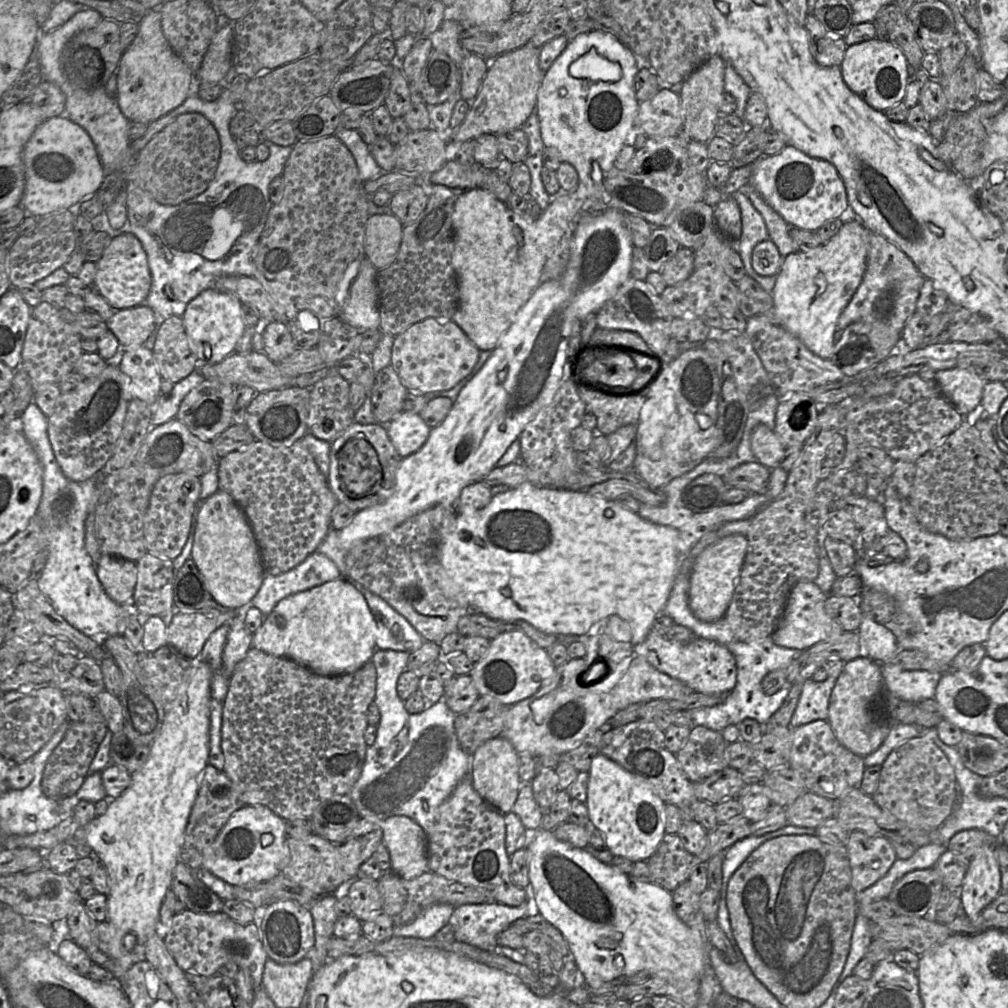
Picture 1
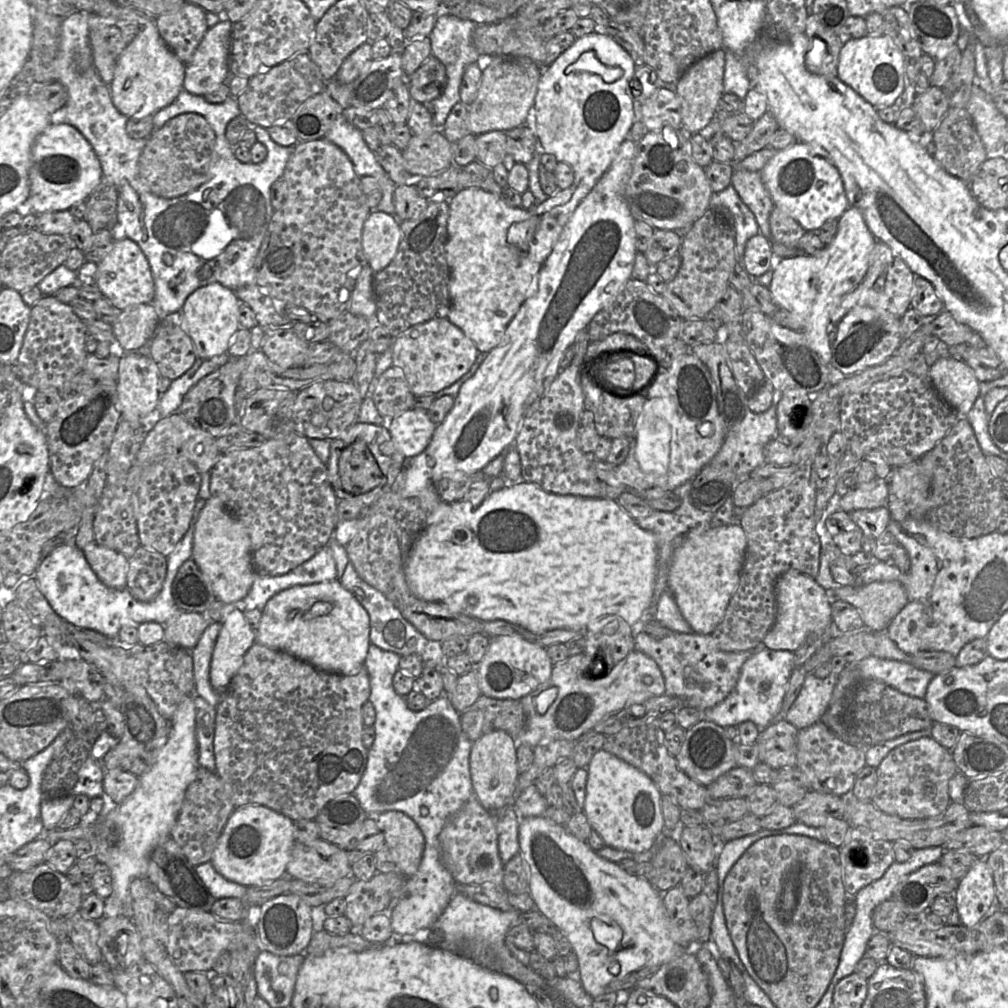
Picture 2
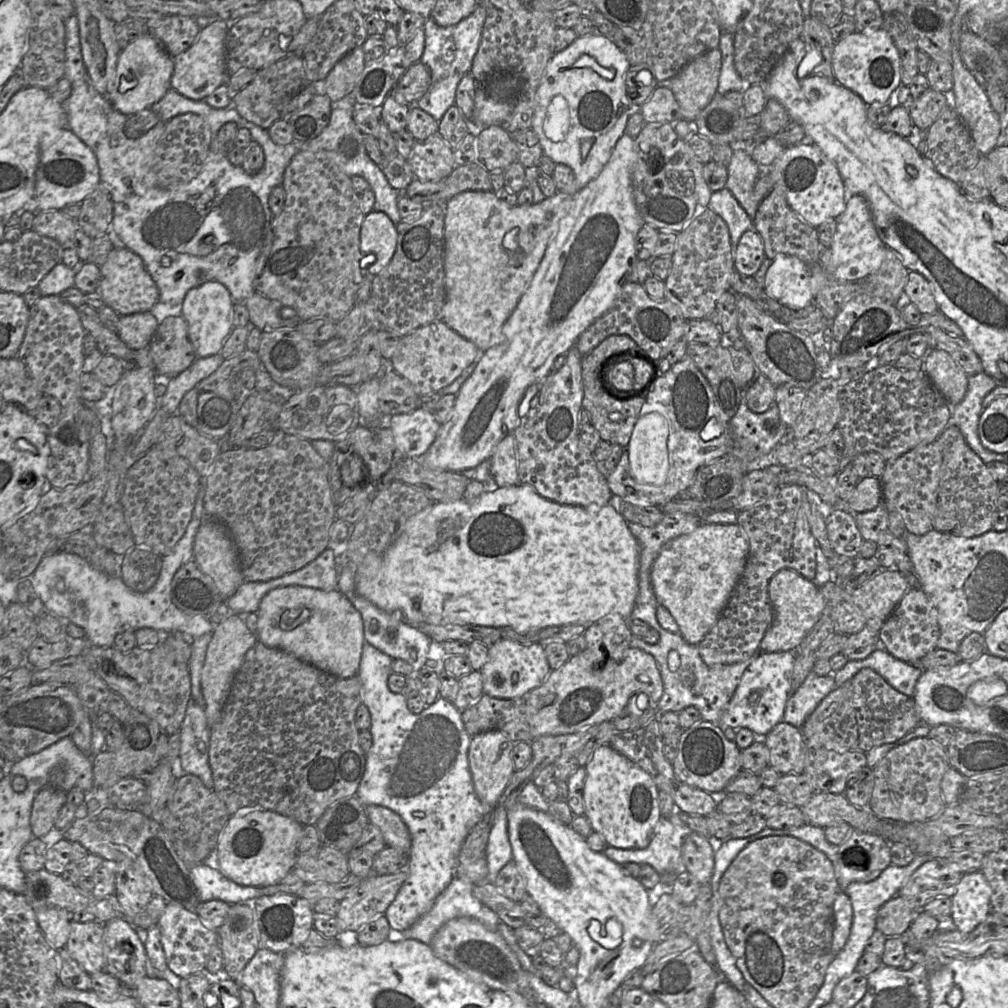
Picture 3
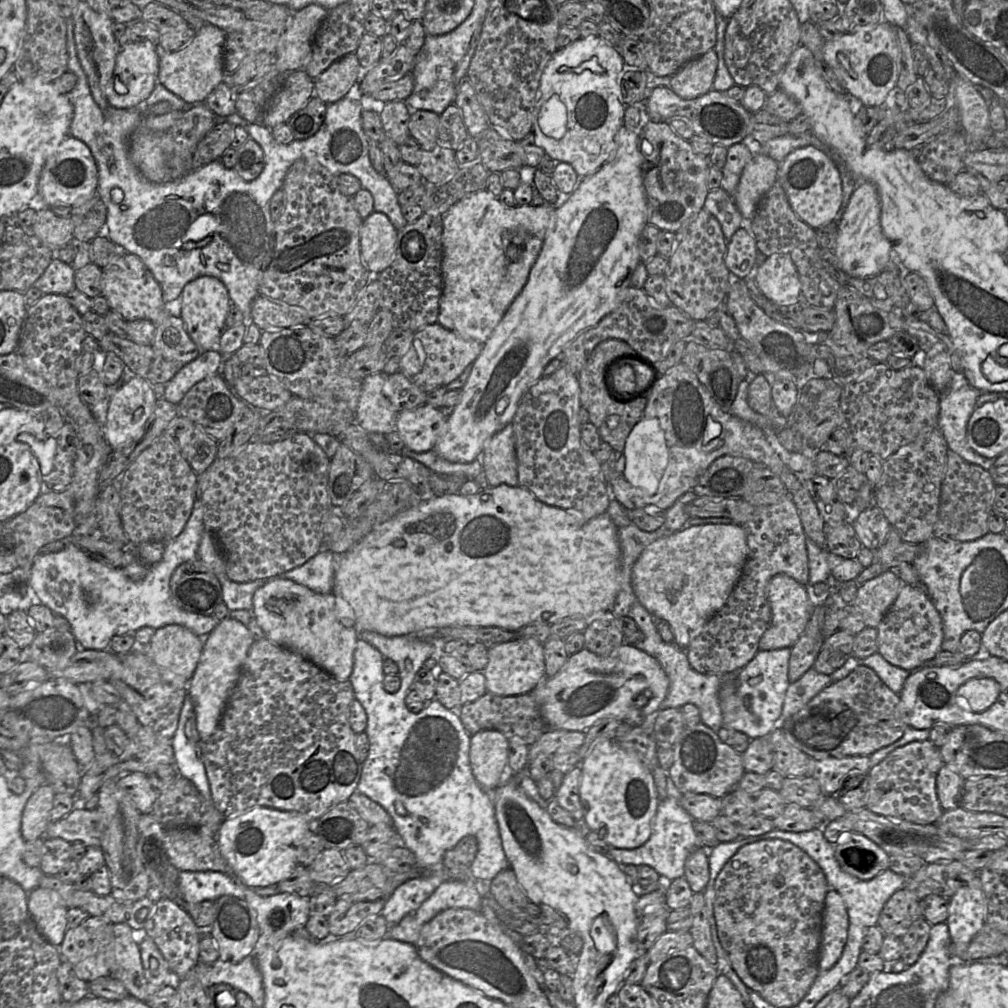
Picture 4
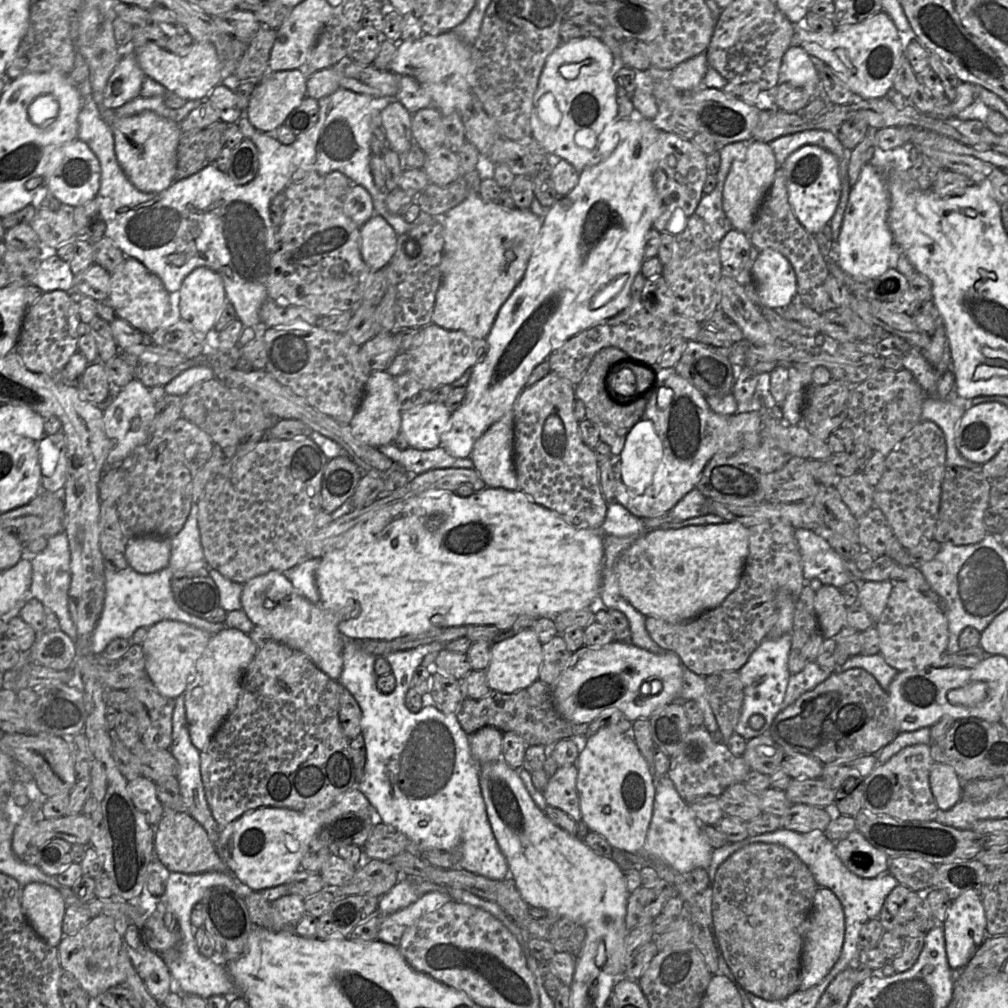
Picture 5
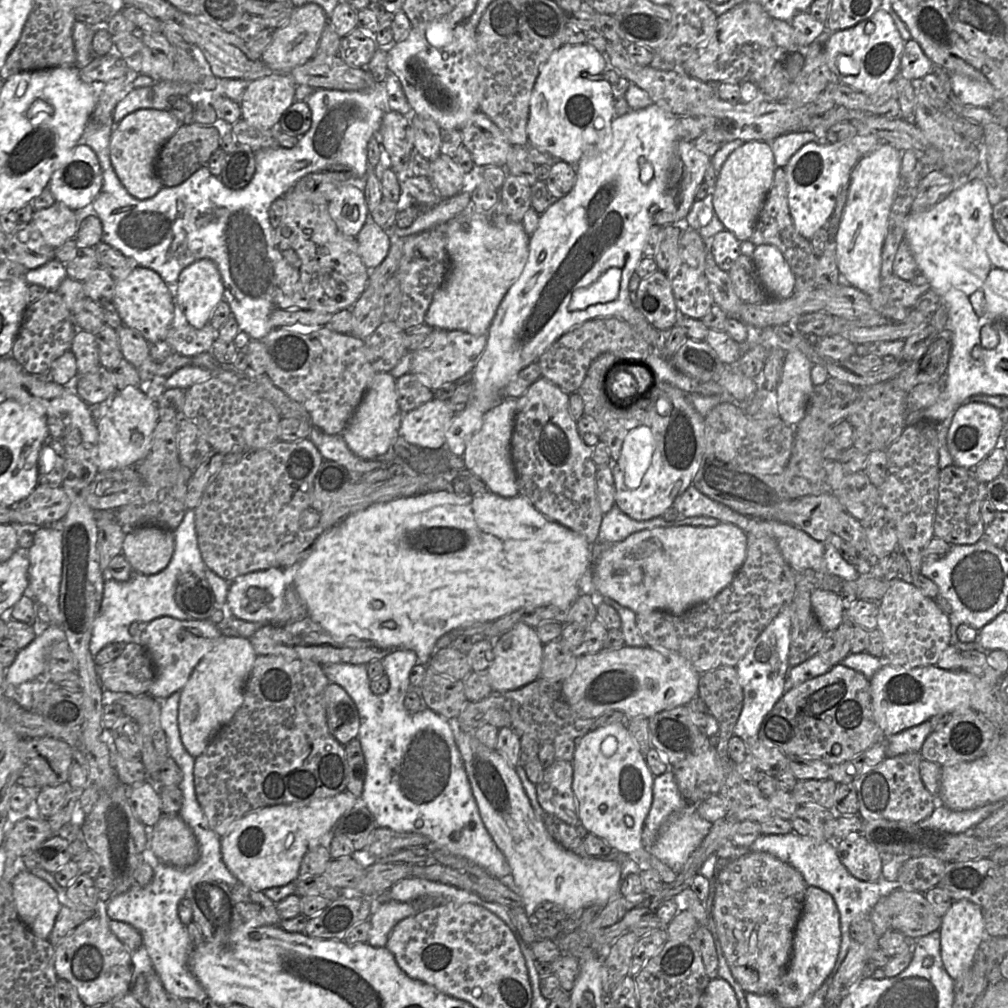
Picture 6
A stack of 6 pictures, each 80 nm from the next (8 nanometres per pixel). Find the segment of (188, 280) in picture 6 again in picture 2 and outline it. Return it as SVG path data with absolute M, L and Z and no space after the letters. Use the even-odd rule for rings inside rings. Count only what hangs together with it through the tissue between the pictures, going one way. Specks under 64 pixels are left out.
M219 283L201 287L188 296L181 312L186 332L194 344L197 358L222 359L227 355L229 346L240 329L239 303L240 300L235 291Z

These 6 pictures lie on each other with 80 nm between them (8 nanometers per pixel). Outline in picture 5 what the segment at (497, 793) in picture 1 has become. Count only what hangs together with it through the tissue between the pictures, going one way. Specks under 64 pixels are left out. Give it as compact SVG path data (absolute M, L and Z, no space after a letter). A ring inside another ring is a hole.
M486 726L470 736L470 751L478 766L502 759L503 734L495 727Z

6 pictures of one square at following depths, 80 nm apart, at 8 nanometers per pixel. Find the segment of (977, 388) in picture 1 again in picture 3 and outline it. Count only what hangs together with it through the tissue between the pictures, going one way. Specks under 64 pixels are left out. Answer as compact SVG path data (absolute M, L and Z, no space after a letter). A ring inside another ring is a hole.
M931 349L923 357L923 371L933 386L951 404L963 400L968 388L968 375L944 350Z

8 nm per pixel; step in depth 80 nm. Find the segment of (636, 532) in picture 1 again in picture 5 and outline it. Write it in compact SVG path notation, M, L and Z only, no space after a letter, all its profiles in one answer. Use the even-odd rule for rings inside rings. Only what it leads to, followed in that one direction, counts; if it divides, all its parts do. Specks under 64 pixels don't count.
M489 488L475 492L468 497L461 497L451 491L428 491L419 496L409 498L394 506L391 510L383 510L369 521L353 528L353 538L342 548L333 549L321 558L320 565L316 572L316 585L320 595L320 605L330 611L336 617L336 625L339 631L346 639L374 639L374 640L394 640L407 635L418 635L430 631L442 630L449 627L473 626L473 625L495 625L510 616L529 615L532 617L554 618L556 615L567 610L582 610L588 607L594 607L598 603L601 569L604 556L603 533L601 531L577 529L559 516L556 512L551 511L535 503L527 494L521 490L509 491L503 488Z

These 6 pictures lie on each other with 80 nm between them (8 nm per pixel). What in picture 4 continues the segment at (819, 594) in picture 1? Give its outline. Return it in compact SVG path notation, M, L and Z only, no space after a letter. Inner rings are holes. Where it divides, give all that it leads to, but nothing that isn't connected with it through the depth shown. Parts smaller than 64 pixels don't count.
M785 573L775 575L767 585L767 599L771 607L771 622L759 642L760 650L792 648L803 633L814 605L811 590Z

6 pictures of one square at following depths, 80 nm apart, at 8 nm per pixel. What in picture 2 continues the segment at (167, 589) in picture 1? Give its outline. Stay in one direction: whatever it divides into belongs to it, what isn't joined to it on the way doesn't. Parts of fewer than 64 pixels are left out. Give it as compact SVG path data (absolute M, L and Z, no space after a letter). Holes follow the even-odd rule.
M140 546L128 559L127 589L140 602L150 602L160 593L167 573L167 558Z

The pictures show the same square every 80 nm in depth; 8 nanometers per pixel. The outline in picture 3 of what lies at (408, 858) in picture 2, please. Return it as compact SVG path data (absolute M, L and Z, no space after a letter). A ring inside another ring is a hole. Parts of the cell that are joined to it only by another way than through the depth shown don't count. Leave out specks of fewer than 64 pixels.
M379 805L365 806L369 822L377 826L389 847L395 847L409 854L411 835L402 818L394 811Z

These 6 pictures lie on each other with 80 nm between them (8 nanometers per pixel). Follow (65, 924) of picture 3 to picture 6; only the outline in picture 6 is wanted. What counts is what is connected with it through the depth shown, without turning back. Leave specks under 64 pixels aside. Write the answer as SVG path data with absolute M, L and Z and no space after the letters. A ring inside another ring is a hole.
M29 870L19 872L11 883L19 918L36 936L48 940L62 907L57 892Z

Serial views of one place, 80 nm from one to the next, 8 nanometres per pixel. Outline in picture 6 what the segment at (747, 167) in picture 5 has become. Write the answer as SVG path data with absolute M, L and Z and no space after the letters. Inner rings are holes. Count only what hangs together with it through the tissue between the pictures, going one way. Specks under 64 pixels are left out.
M744 141L723 164L716 179L713 207L726 230L742 242L751 238L755 222L771 188L776 165L770 142Z

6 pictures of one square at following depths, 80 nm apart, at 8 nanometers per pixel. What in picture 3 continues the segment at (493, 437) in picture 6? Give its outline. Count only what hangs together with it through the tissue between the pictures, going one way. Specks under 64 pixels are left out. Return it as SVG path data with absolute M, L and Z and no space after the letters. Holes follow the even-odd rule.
M513 433L496 445L489 460L493 486L519 484L517 442Z

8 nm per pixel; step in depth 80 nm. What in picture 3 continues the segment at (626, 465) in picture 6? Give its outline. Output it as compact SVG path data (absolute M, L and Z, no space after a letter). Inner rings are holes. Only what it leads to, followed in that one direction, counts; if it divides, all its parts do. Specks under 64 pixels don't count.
M649 413L639 417L626 449L630 474L638 483L658 486L666 480L668 436L668 424L661 414Z

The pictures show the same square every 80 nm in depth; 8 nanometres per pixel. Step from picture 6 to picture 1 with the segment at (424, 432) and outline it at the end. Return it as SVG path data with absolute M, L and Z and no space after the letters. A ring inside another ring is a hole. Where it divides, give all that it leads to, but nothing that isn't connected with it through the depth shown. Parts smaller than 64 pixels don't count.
M405 410L385 426L391 443L402 459L418 451L427 441L432 429L419 413Z

